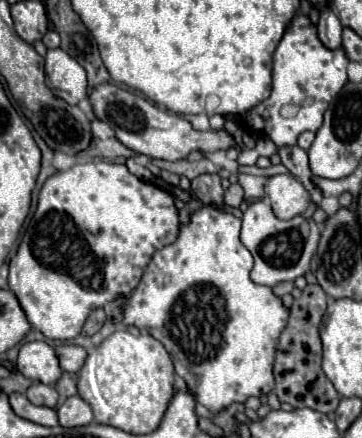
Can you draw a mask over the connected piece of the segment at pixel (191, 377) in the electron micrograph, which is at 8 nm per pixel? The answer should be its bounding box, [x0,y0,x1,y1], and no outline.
[123,205,289,415]

